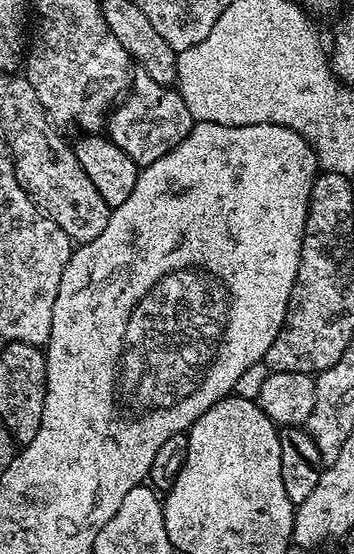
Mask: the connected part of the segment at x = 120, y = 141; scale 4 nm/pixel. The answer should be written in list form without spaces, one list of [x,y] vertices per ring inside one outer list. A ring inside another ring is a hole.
[[[139,70],[132,75],[130,88],[108,115],[105,132],[117,147],[129,154],[133,162],[142,166],[157,162],[157,158],[165,158],[173,146],[185,139],[195,123],[178,90],[156,82],[149,78],[149,74]]]

